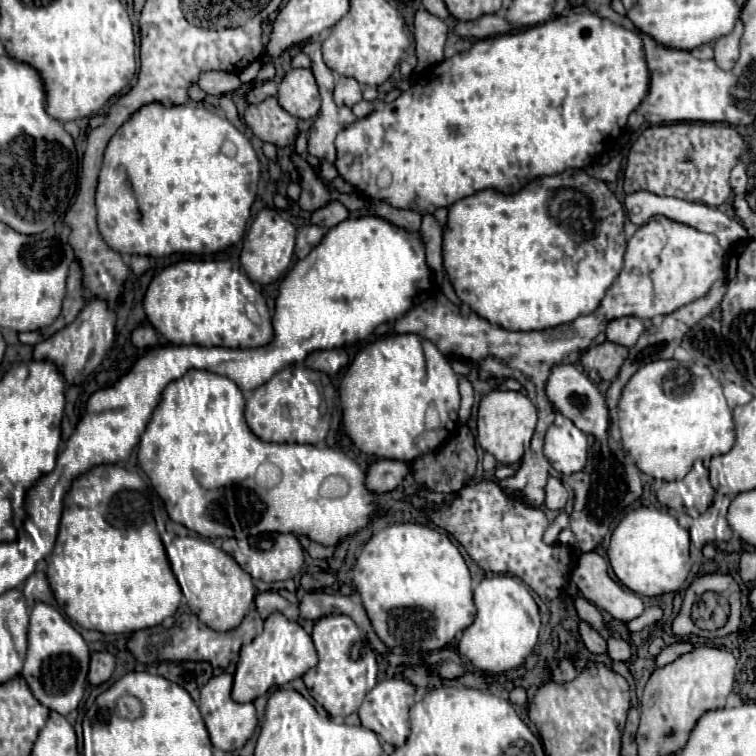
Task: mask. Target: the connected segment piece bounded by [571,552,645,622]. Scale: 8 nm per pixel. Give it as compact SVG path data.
M597 552L581 554L571 578L589 602L607 610L619 622L635 620L645 610L643 600L635 592L609 578L607 564Z

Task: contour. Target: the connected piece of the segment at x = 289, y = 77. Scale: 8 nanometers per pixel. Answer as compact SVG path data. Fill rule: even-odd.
M293 68L279 84L279 104L295 118L309 120L319 112L321 98L309 68Z

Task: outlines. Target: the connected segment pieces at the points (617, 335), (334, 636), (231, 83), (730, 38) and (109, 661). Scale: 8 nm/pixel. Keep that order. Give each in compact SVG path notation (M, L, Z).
M623 316L623 318L617 318L617 320L609 322L605 334L607 334L609 342L631 348L631 346L635 346L635 342L637 342L637 338L643 330L645 330L643 320L639 320L635 316Z
M343 614L323 616L313 626L313 642L317 648L318 664L311 668L303 682L315 702L319 702L331 716L349 716L357 712L365 694L377 682L377 658L373 648L367 644L357 624Z
M201 72L199 86L203 92L211 96L221 96L225 92L233 92L241 86L239 76L231 72Z
M737 20L733 32L729 32L727 36L721 36L715 42L715 62L721 70L731 70L739 58L739 40L743 34L743 24L741 20Z
M95 652L91 656L91 668L89 668L89 682L91 684L103 684L109 680L109 676L113 674L115 668L115 660L109 652Z

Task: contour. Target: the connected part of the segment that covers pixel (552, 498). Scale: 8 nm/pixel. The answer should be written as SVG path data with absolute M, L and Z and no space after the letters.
M549 477L545 486L545 508L563 510L567 502L567 490L559 478Z

